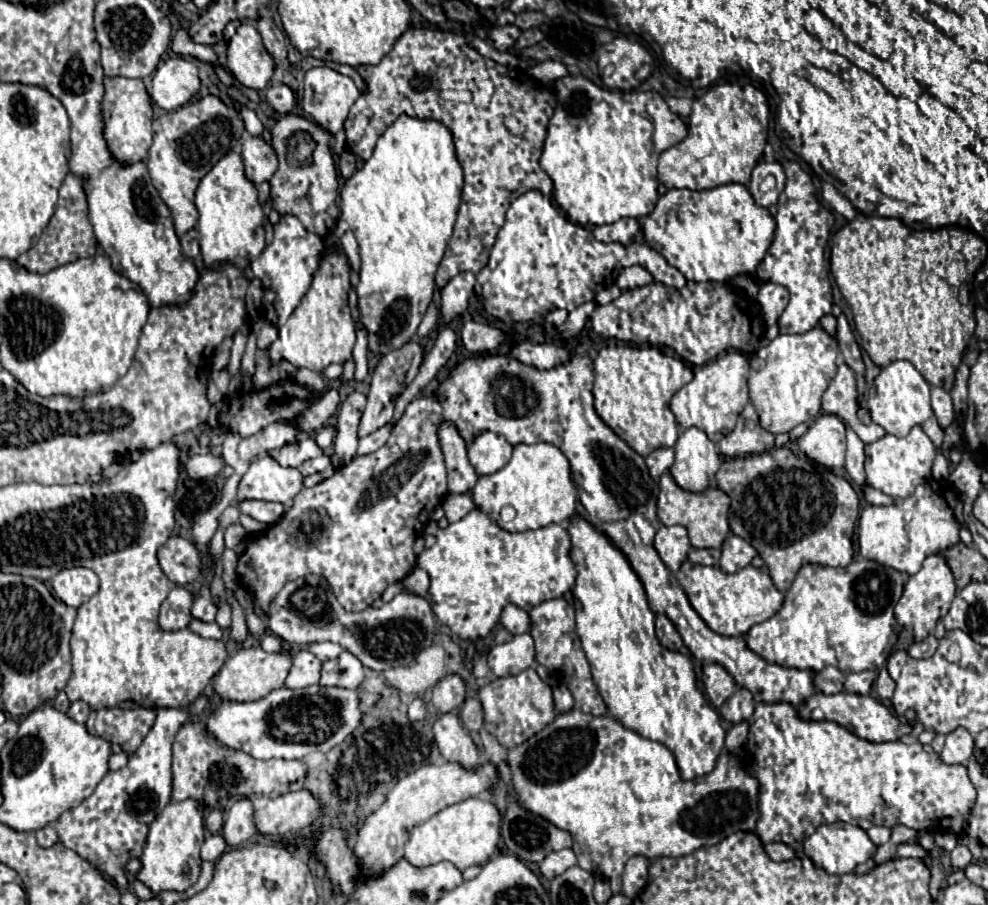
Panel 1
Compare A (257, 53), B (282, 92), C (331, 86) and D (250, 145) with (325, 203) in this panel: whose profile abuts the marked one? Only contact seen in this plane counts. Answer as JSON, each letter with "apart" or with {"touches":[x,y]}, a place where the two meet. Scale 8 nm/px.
{"A":"apart","B":{"touches":[287,114]},"C":{"touches":[316,123]},"D":{"touches":[276,169]}}

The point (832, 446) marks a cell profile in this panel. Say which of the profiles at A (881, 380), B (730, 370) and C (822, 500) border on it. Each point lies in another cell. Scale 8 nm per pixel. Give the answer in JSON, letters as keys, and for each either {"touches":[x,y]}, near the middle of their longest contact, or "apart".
{"A":"apart","B":"apart","C":{"touches":[817,462]}}

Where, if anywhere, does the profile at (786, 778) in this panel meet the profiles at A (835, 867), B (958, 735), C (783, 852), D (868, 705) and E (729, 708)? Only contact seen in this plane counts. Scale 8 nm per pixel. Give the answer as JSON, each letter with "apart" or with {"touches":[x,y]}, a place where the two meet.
{"A":{"touches":[835,822]},"B":{"touches":[948,763]},"C":{"touches":[777,841]},"D":{"touches":[845,728]},"E":{"touches":[753,712]}}

